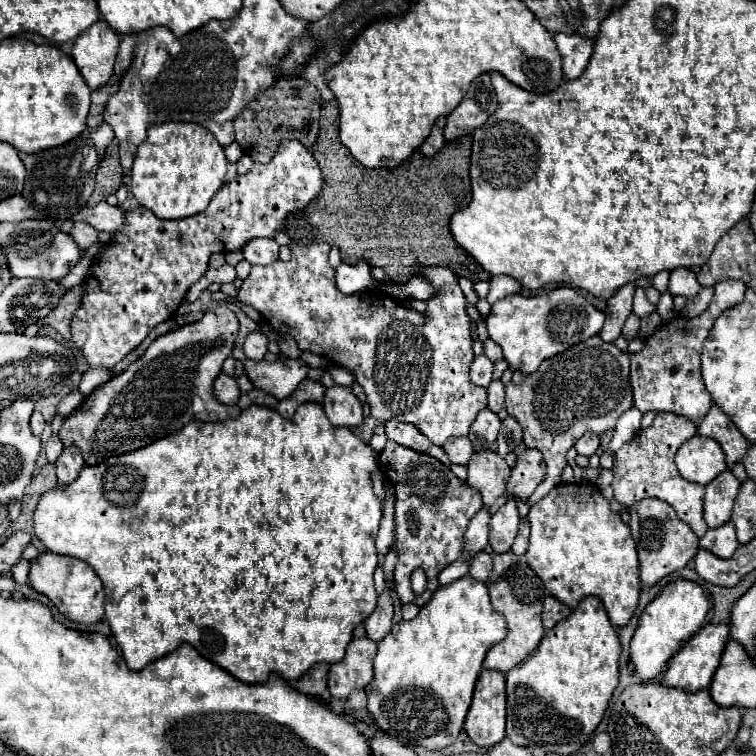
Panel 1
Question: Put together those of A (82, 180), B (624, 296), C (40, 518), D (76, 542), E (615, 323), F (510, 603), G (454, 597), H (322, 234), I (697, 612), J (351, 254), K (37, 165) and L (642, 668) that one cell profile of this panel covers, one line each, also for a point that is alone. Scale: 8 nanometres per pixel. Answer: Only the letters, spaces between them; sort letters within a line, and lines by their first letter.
A K
B E
C D
F
G
H J
I L

